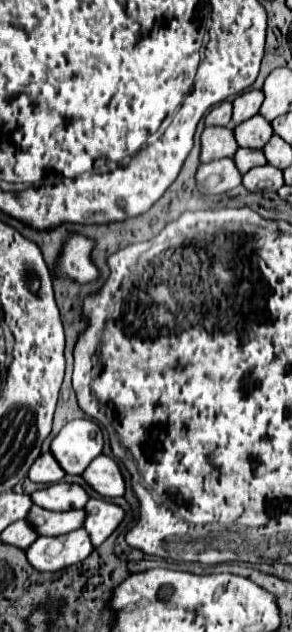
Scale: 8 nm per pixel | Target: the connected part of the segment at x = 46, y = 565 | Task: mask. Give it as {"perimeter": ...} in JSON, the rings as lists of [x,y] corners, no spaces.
{"perimeter":[[[78,528],[54,538],[38,538],[26,548],[26,558],[38,572],[58,572],[82,562],[92,550],[86,530]]]}

